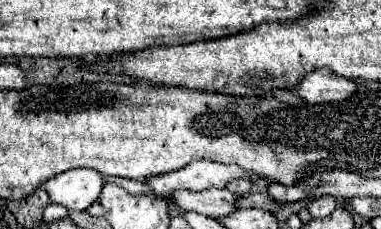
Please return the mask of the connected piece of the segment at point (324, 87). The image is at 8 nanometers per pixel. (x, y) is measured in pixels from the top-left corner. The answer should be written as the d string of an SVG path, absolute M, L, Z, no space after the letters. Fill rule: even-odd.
M328 69L306 75L298 87L298 95L308 103L342 103L356 91L358 85L354 81L338 77Z

